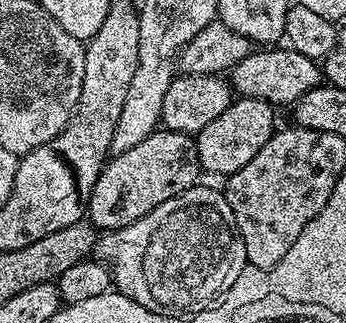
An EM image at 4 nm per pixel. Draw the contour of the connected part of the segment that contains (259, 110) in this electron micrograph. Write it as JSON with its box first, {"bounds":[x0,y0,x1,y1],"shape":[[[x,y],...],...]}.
{"bounds":[196,98,275,176],"shape":[[[238,98],[220,116],[216,116],[212,124],[208,124],[196,135],[199,167],[205,173],[207,170],[210,174],[222,174],[221,176],[240,172],[240,168],[244,168],[244,164],[248,164],[248,160],[252,160],[252,156],[256,156],[256,152],[260,152],[260,148],[264,148],[264,144],[268,144],[274,134],[274,114],[275,107],[269,102],[255,98]]]}

